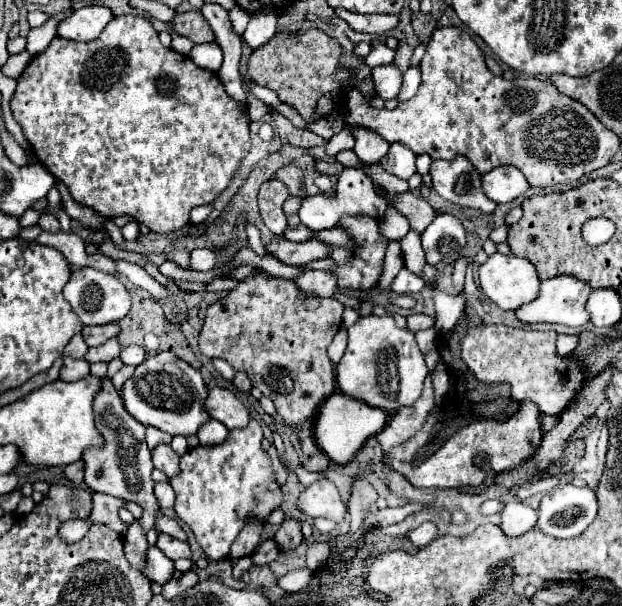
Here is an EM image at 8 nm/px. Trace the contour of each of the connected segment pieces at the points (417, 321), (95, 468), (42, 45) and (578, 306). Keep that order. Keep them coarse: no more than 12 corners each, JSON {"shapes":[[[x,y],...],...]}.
{"shapes":[[[410,314],[406,318],[408,330],[428,330],[434,318],[426,314]],[[110,378],[94,402],[106,440],[86,450],[92,492],[134,500],[145,534],[160,507],[152,486],[146,426]],[[70,12],[52,16],[40,28],[32,28],[26,50],[36,56],[56,36],[60,20]],[[554,276],[516,310],[524,322],[584,326],[592,288]]]}

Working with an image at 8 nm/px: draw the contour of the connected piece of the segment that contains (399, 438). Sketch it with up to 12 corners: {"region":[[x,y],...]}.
{"region":[[434,372],[420,398],[376,436],[382,450],[412,438],[434,408]]}

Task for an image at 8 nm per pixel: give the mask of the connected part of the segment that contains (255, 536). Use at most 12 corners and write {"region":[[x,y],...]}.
{"region":[[248,518],[236,536],[230,558],[252,554],[260,542],[264,522]]}

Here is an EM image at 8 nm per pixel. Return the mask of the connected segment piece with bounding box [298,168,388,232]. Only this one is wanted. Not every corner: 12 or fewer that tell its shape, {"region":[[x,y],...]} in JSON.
{"region":[[356,168],[334,196],[302,200],[302,224],[318,232],[344,214],[382,218],[388,204]]}

